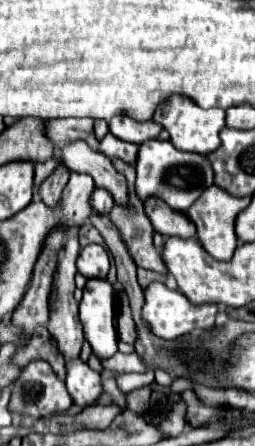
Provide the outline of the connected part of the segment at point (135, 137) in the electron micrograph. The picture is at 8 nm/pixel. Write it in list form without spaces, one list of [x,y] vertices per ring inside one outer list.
[[[119,113],[119,115],[115,115],[109,121],[109,129],[111,129],[111,133],[115,137],[125,139],[129,143],[141,145],[143,141],[157,137],[163,127],[159,123],[155,123],[153,119],[149,119],[149,121],[137,121],[137,119],[133,119],[133,117],[125,115],[125,113]]]

